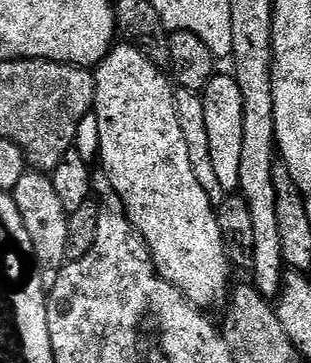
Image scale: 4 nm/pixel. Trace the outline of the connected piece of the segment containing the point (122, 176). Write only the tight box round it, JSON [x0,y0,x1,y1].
[92,44,232,308]

